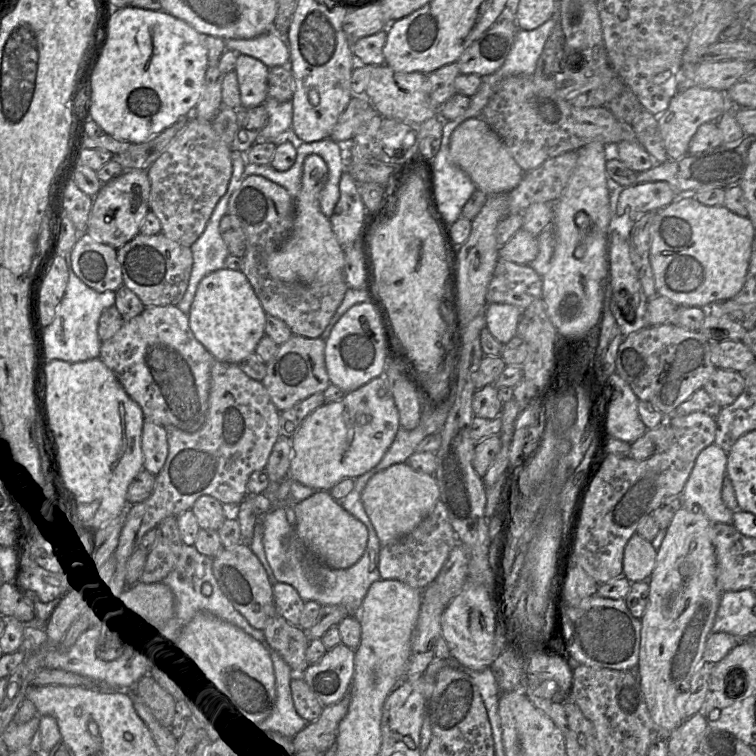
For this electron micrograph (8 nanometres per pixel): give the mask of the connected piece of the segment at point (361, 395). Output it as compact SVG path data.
M382 373L341 400L324 403L305 418L292 438L288 477L315 492L330 491L340 481L356 479L374 468L394 441L399 426L399 413Z

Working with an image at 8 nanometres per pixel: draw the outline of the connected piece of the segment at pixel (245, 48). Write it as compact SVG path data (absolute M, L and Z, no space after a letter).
M275 21L273 30L270 30L258 37L252 39L226 39L226 49L236 52L237 54L248 55L260 60L268 68L276 66L288 66L290 62L290 52L287 43L287 33L280 34L275 28Z

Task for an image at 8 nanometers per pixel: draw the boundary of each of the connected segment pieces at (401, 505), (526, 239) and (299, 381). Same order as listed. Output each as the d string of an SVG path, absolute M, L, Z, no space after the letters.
M407 463L394 464L376 473L361 493L363 507L377 533L381 546L393 544L413 531L439 500L434 475L419 473Z
M522 228L498 250L499 257L522 265L529 265L537 257L538 252L538 236Z
M293 334L279 346L275 356L266 364L267 373L262 383L280 412L328 388L330 380L325 364L325 347L326 341L321 337L310 339Z

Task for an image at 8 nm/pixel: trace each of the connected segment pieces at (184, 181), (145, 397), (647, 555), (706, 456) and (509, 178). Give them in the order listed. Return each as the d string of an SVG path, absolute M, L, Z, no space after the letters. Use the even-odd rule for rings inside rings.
M193 113L188 117L186 126L173 138L168 147L162 152L160 157L149 167L147 174L150 180L150 210L157 216L161 223L161 233L167 238L178 242L187 247L191 247L192 244L198 240L198 238L204 232L206 225L221 197L226 193L228 185L232 176L233 161L232 161L232 148L226 145L215 133L211 121L199 121L196 117L193 117Z
M176 305L145 306L143 312L123 323L110 339L100 346L102 362L114 373L126 393L142 409L146 420L162 427L174 426L187 433L200 430L208 413L212 354L195 338L188 316Z
M638 534L624 548L623 575L632 583L648 581L655 565L657 551L652 543Z
M715 443L698 455L681 494L682 505L704 514L711 523L730 524L733 511L722 500L728 453Z
M469 118L450 137L452 161L464 170L476 188L486 195L510 193L521 182L524 171L516 163L498 134L482 119Z

